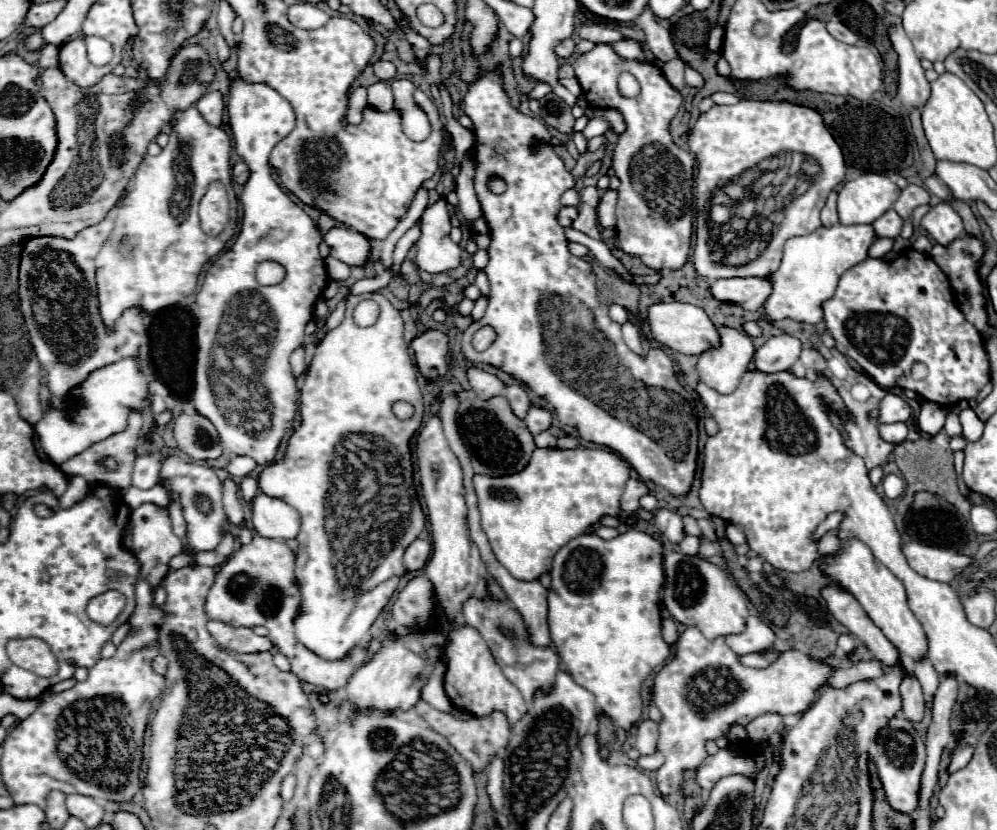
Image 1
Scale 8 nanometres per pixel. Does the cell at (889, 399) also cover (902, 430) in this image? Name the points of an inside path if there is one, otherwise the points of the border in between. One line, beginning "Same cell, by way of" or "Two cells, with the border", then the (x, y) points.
Two cells, with the border (878, 407), (878, 410), (880, 410), (880, 416), (878, 416), (878, 418), (880, 418), (880, 422), (886, 424), (898, 422), (906, 423)

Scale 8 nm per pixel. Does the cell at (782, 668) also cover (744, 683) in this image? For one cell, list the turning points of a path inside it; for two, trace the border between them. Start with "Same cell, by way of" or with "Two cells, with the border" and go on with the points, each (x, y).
Same cell, by way of (763, 680)

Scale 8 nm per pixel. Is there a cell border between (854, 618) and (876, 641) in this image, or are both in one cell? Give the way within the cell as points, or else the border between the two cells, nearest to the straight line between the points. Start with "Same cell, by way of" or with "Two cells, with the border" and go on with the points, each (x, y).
Same cell, by way of (862, 632)

